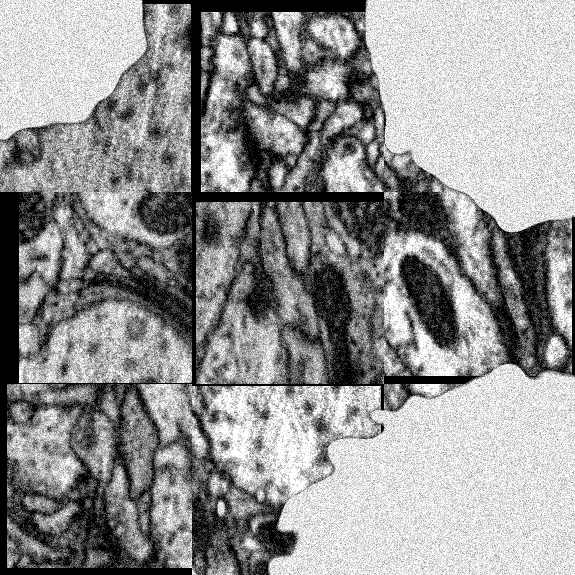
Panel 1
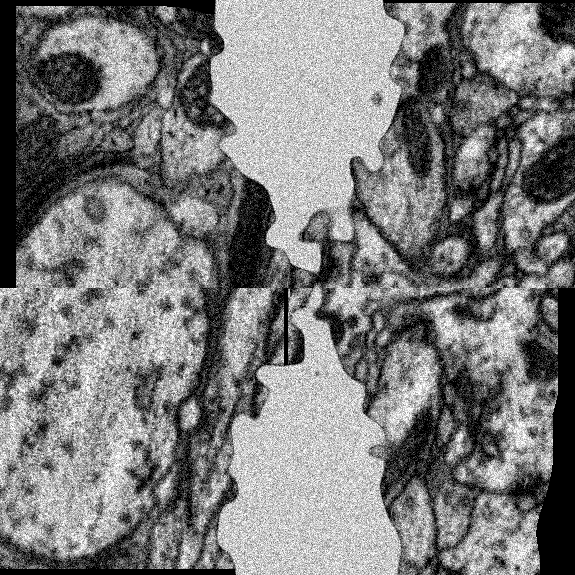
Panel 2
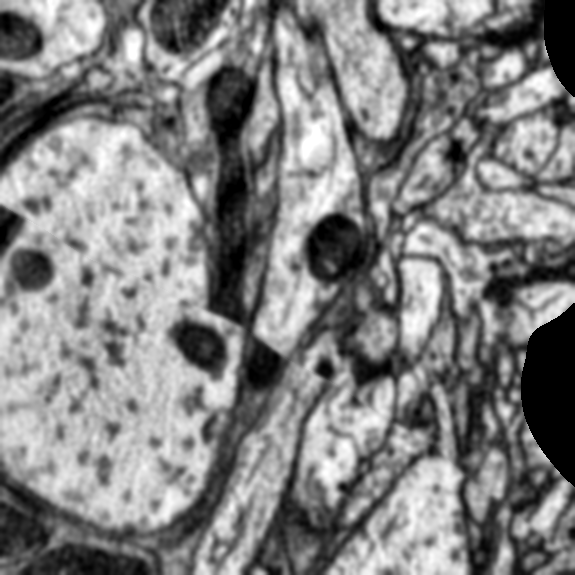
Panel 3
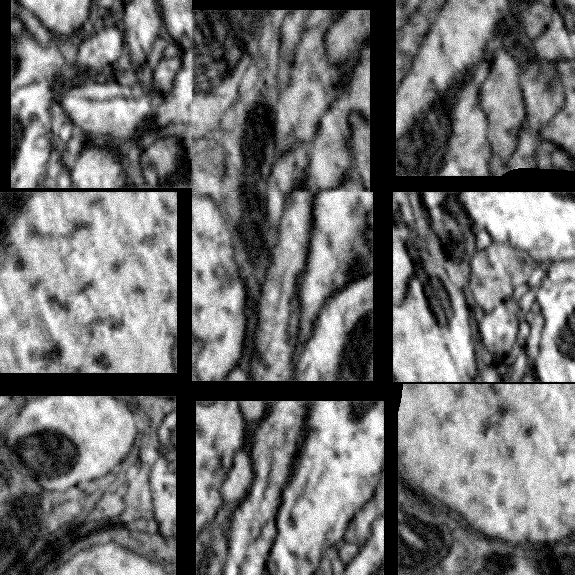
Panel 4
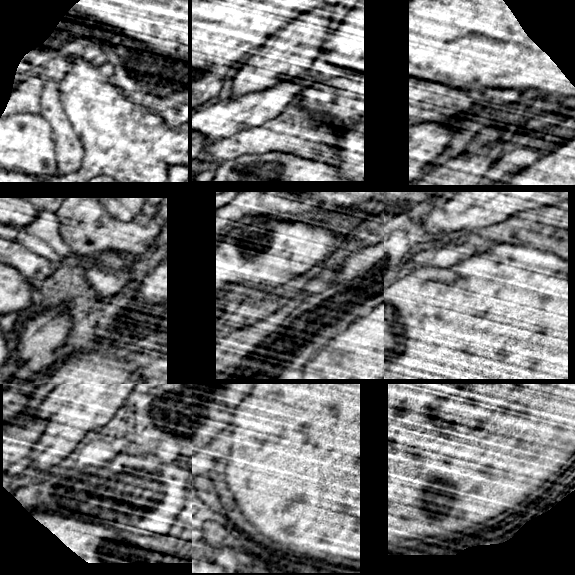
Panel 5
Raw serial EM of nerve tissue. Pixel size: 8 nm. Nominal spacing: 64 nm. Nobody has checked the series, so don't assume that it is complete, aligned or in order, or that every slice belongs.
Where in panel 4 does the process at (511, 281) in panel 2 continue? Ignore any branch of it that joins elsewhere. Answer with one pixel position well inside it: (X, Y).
(162, 81)

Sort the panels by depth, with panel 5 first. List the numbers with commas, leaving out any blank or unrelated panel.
5, 3, 1, 4, 2

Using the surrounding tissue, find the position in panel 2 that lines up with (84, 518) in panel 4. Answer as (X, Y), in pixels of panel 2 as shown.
(93, 146)

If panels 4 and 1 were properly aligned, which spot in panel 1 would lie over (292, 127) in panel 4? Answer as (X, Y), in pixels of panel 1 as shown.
(294, 295)

